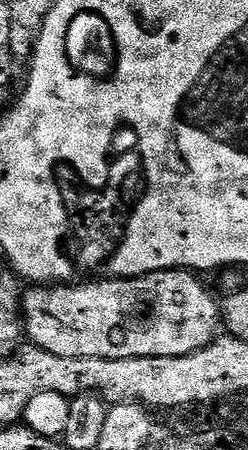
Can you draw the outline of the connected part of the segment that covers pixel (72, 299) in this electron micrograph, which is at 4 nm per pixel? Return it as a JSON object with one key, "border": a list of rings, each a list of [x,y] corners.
{"border":[[[169,268],[166,272],[150,272],[147,276],[134,276],[128,280],[122,278],[91,278],[86,282],[68,282],[54,286],[31,286],[28,292],[22,293],[22,317],[25,321],[25,332],[30,343],[36,348],[49,350],[49,354],[57,354],[61,358],[145,358],[146,356],[180,356],[193,354],[193,350],[201,350],[215,339],[221,328],[221,308],[211,297],[211,292],[199,280],[200,277],[191,270]]]}

